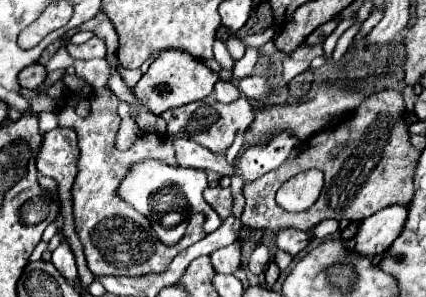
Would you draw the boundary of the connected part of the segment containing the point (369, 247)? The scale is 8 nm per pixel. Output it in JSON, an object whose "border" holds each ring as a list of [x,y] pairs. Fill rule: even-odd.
{"border":[[[387,206],[381,212],[365,218],[361,222],[357,234],[347,242],[347,246],[351,248],[349,252],[355,252],[359,256],[379,256],[379,254],[383,254],[393,244],[393,240],[401,234],[405,220],[407,220],[407,208],[405,206]]]}

